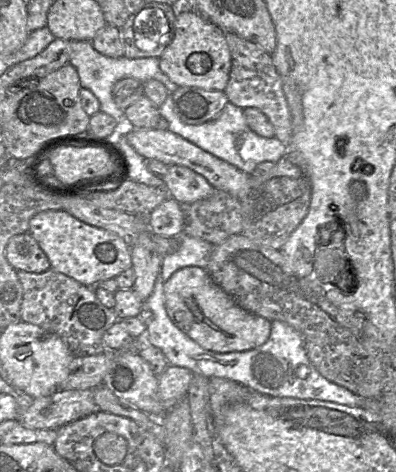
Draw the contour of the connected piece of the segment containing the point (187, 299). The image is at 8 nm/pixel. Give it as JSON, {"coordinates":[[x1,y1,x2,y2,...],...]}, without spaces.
{"coordinates":[[205,268,177,270,165,283,165,308,173,324,206,350,216,353,246,352,266,343,271,322,242,309,220,288]]}

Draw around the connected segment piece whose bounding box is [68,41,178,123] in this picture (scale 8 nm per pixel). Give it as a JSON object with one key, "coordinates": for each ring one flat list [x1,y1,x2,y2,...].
{"coordinates":[[70,41,69,62,77,70,82,88,90,90,100,103,100,111,112,116,117,121,124,123,124,110,120,109,112,96,114,84,122,78,131,77,141,83,150,79,160,81,169,93,173,93,178,86,173,83,160,69,158,57,117,58,108,57,95,50,90,41]]}

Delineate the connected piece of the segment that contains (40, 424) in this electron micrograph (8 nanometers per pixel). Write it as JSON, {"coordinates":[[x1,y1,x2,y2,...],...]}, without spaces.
{"coordinates":[[94,389,57,390,48,396,35,398,27,410,18,410,17,420,30,429,59,429,96,411,99,411,99,409,94,400]]}

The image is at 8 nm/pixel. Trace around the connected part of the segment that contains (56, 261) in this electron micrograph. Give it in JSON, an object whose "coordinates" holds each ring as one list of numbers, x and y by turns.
{"coordinates":[[46,210,29,221,29,233,48,257,51,268,86,287,116,278,132,267,131,247,118,235,75,218,64,210]]}

